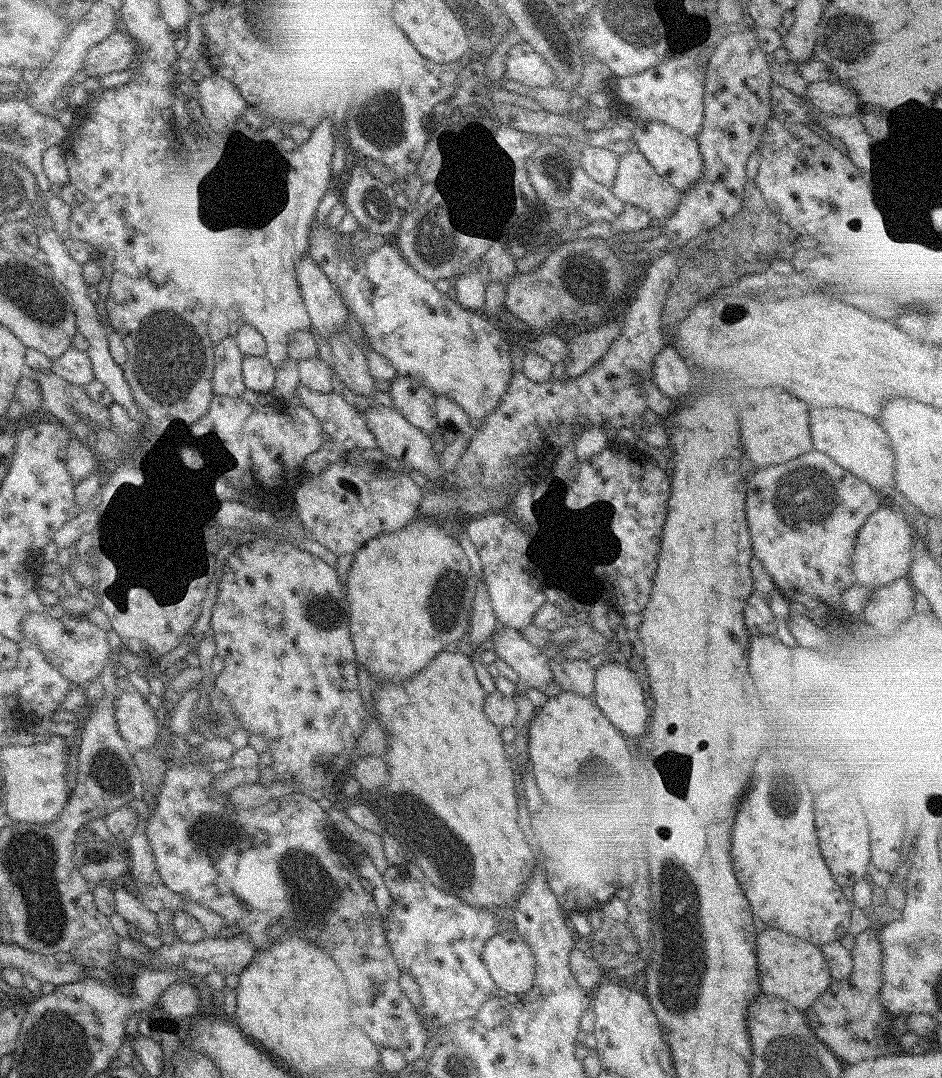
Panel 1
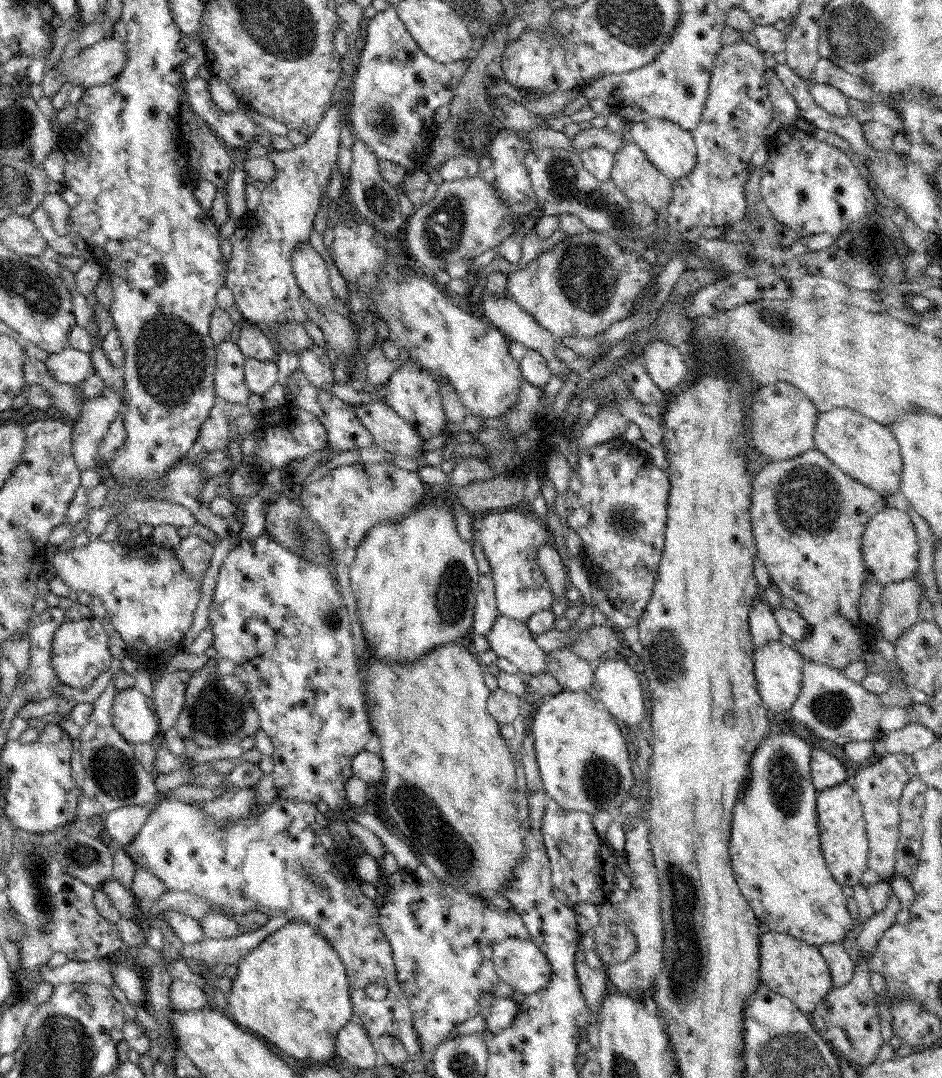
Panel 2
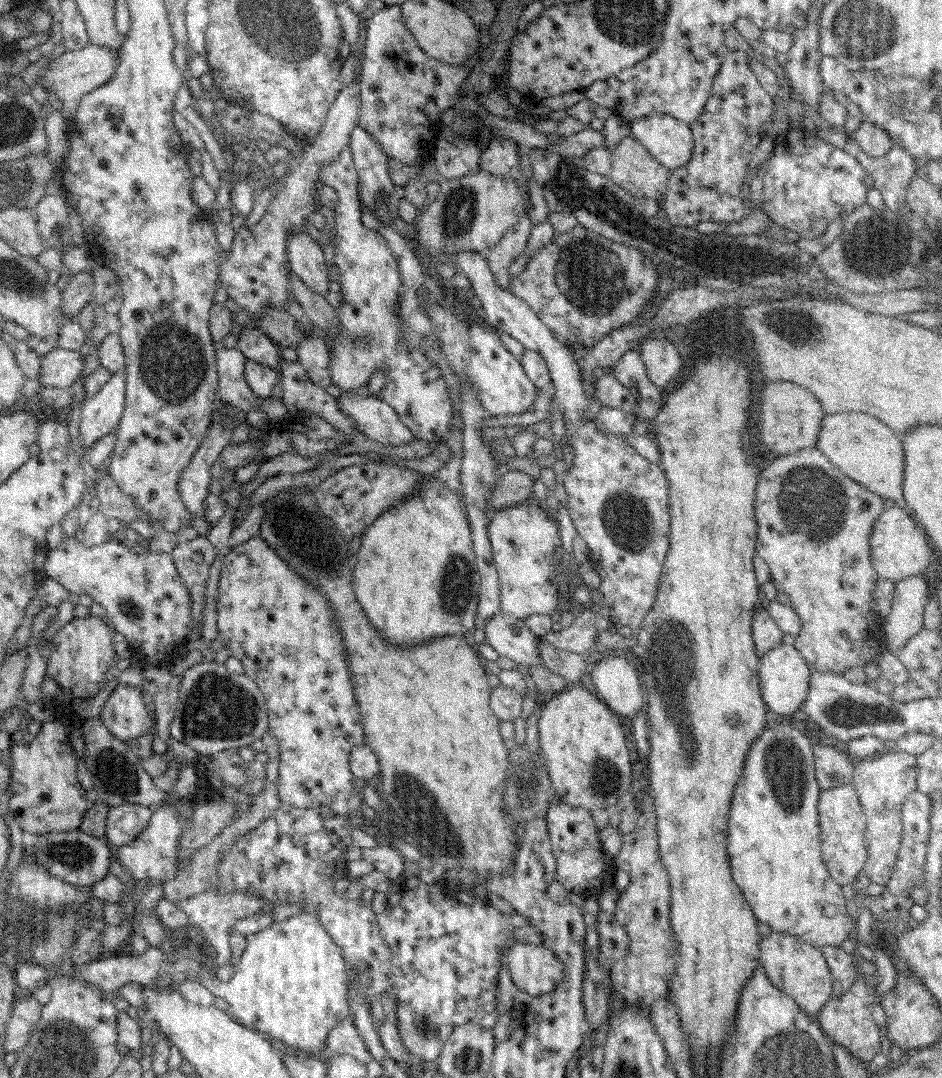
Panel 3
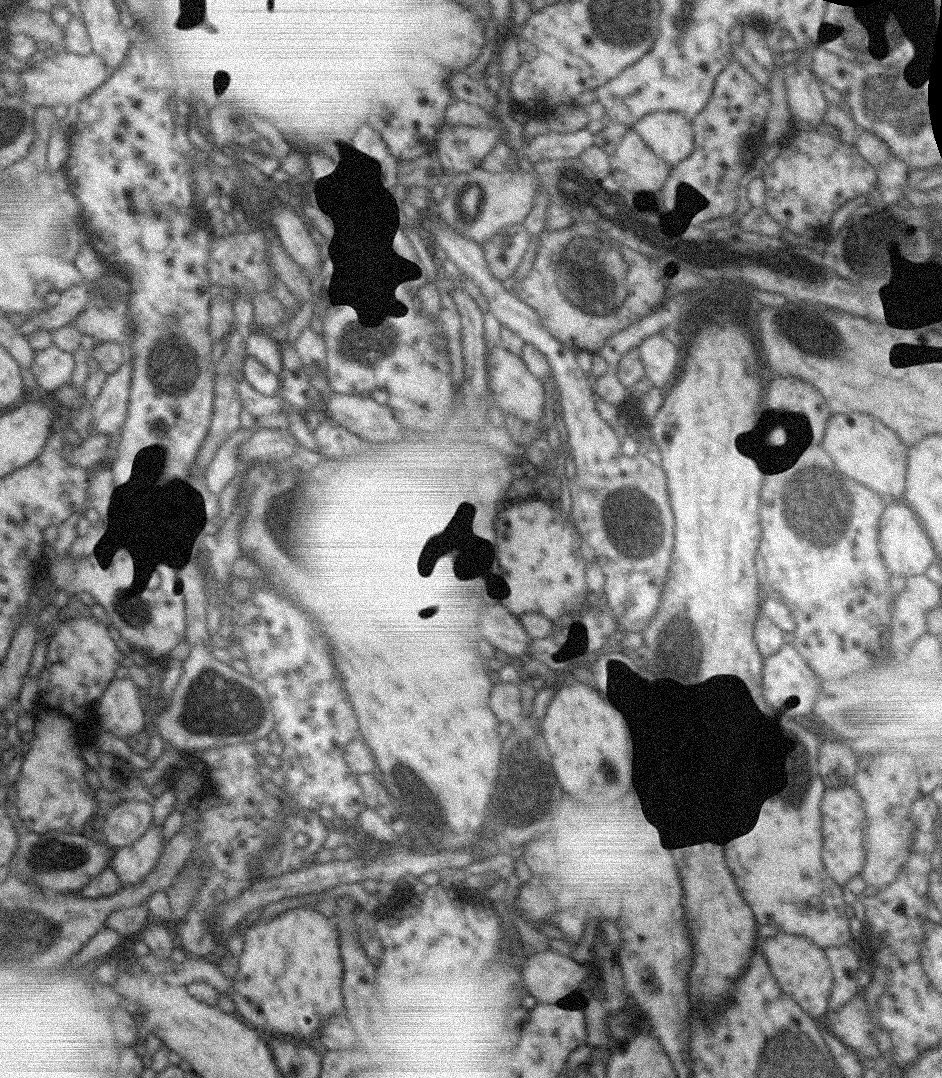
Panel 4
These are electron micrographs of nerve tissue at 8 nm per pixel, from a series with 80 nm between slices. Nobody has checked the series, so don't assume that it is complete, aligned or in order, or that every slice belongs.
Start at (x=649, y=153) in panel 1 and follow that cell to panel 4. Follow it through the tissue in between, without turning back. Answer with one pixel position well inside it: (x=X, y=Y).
(x=671, y=135)

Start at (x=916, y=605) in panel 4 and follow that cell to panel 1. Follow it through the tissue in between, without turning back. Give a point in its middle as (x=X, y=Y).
(x=888, y=607)

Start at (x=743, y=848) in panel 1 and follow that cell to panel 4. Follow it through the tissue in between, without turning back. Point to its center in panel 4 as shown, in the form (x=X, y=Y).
(x=773, y=829)

